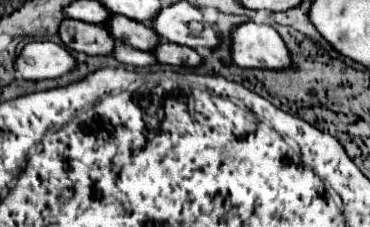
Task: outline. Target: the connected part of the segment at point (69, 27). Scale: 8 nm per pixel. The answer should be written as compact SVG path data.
M65 20L61 24L61 40L67 48L89 56L111 56L117 40L101 24L89 24L81 20Z

